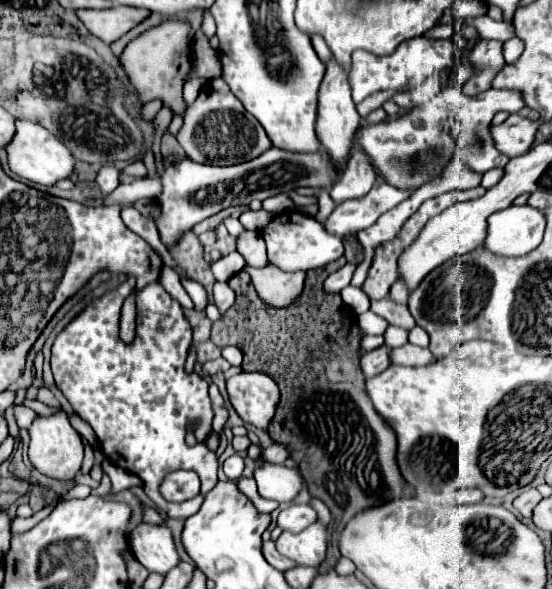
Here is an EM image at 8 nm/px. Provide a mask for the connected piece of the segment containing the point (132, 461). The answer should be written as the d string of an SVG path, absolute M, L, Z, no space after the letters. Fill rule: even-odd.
M127 279L123 285L119 285L113 293L103 295L101 299L95 299L81 315L77 315L55 339L53 349L51 349L51 369L55 375L57 387L63 391L63 395L69 399L73 405L75 413L79 413L95 431L101 451L107 455L107 459L137 475L143 481L143 489L147 497L161 509L165 511L171 519L187 519L193 513L199 511L203 497L207 491L213 489L217 483L217 455L209 451L203 443L197 443L195 447L189 447L185 443L187 427L191 421L197 421L193 435L203 441L207 439L211 431L211 401L207 395L207 381L197 375L185 373L185 361L191 345L191 327L181 315L181 329L179 335L171 333L169 337L169 353L139 353L133 351L133 343L123 343L119 339L119 317L121 317L121 307L123 301L133 293L135 289L135 279ZM175 469L191 469L199 475L201 479L201 493L197 495L197 501L187 501L187 503L167 503L161 493L159 493L159 481Z

